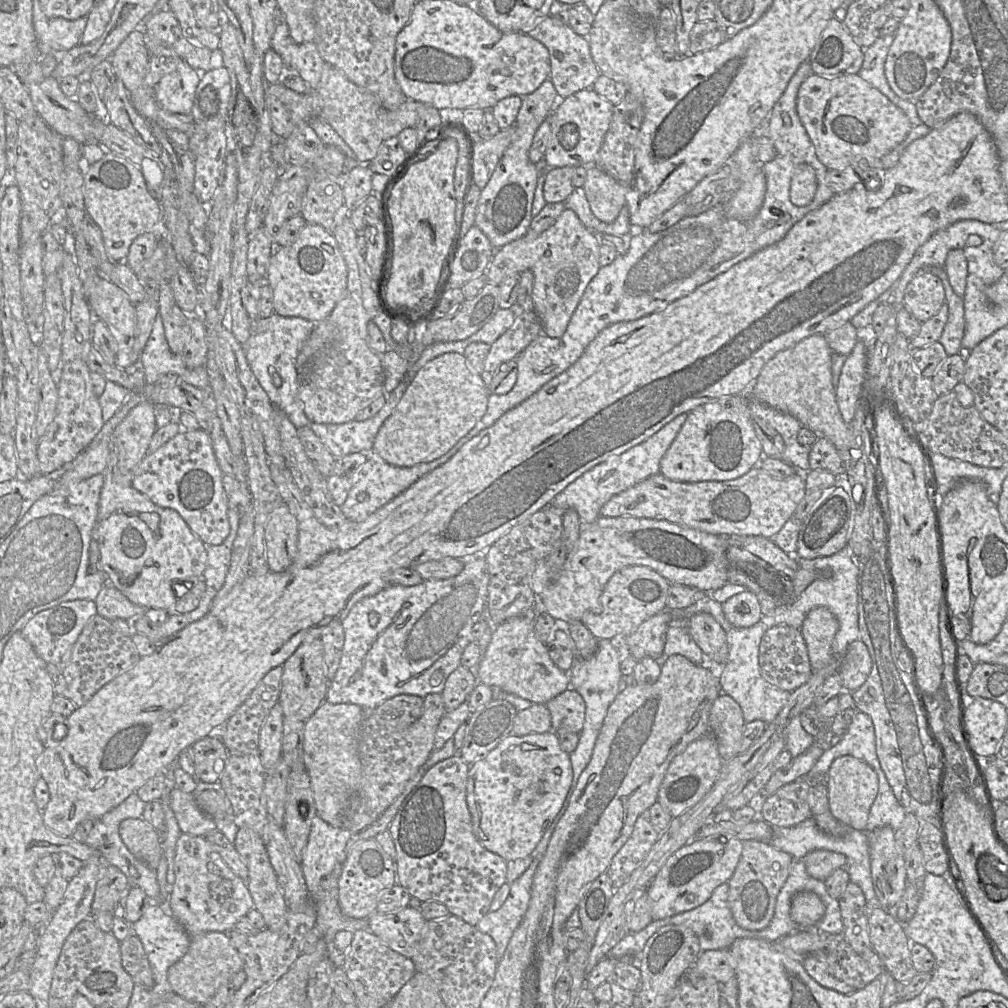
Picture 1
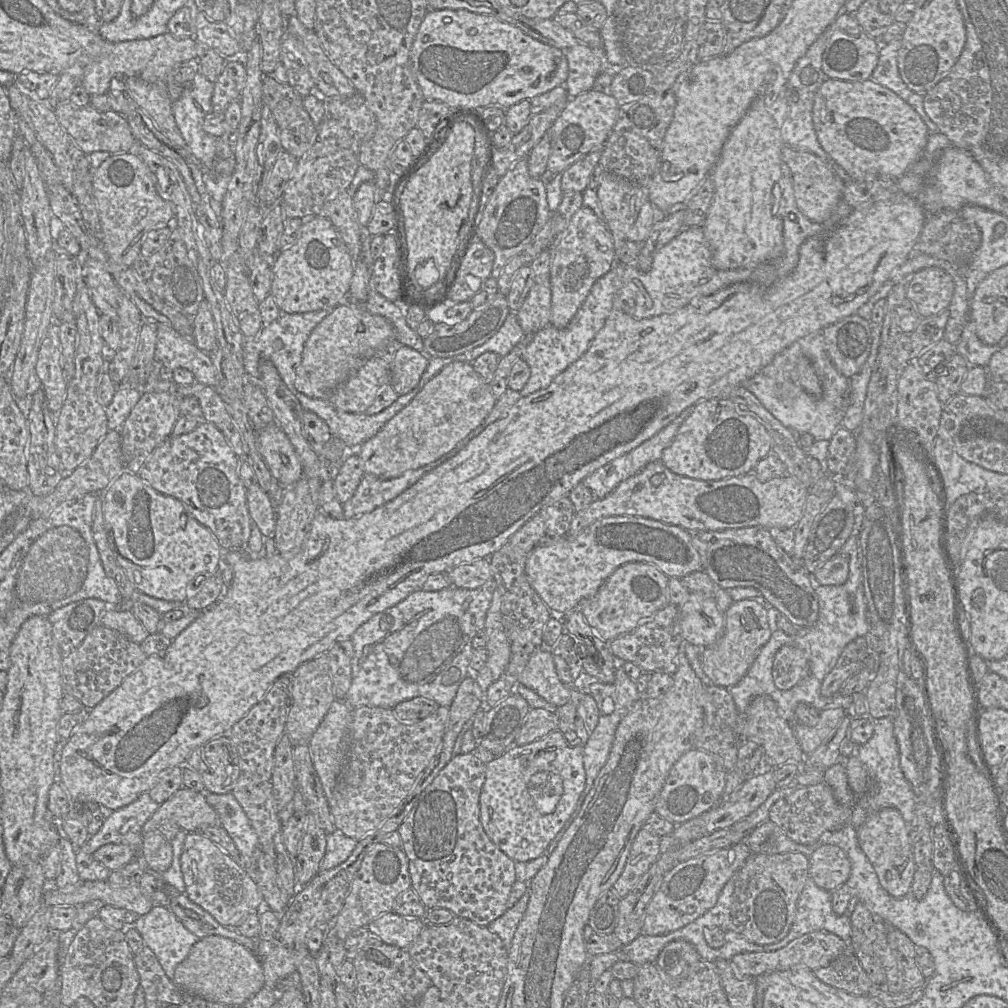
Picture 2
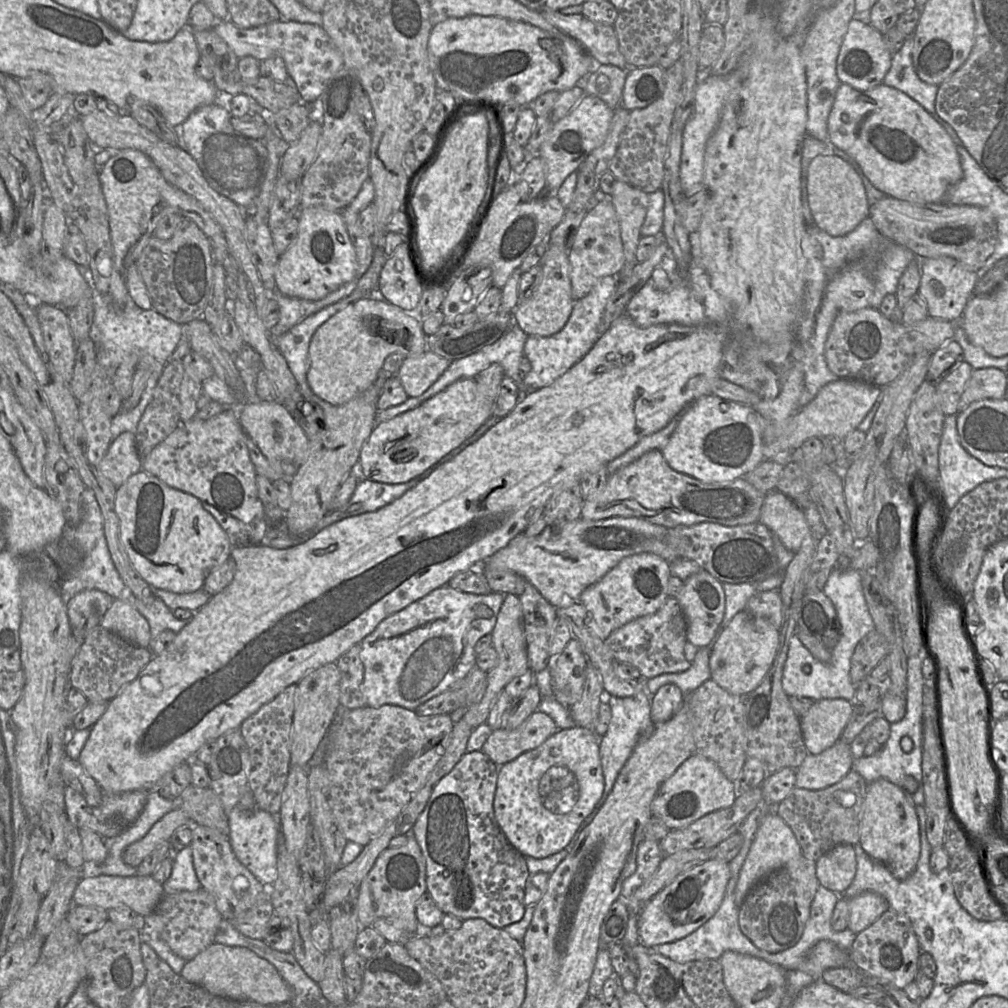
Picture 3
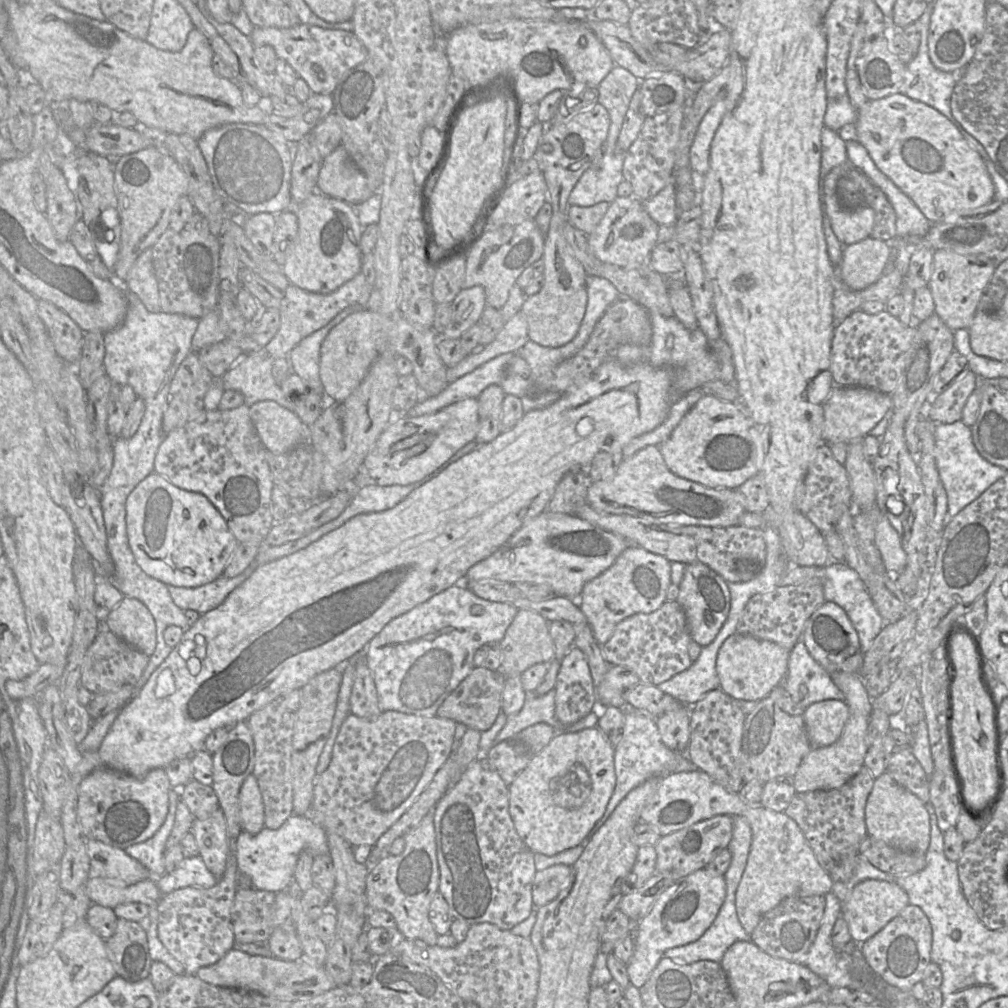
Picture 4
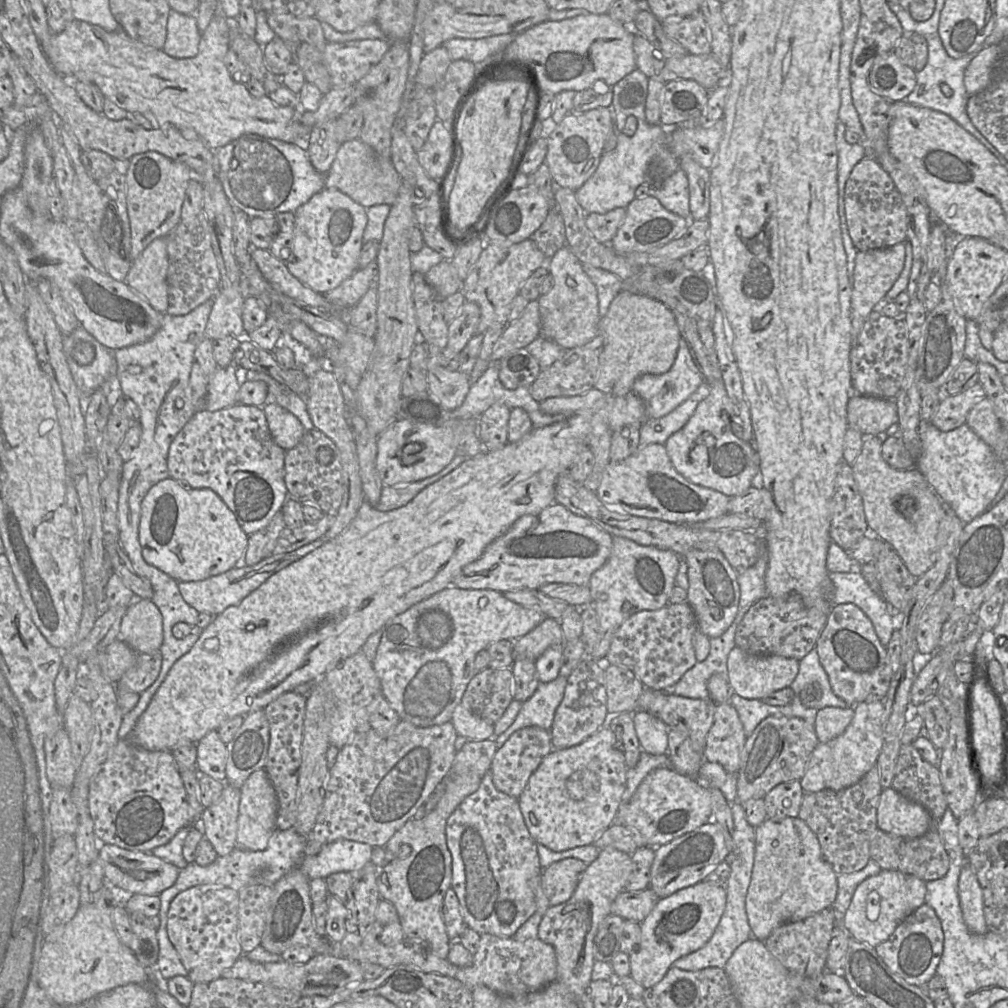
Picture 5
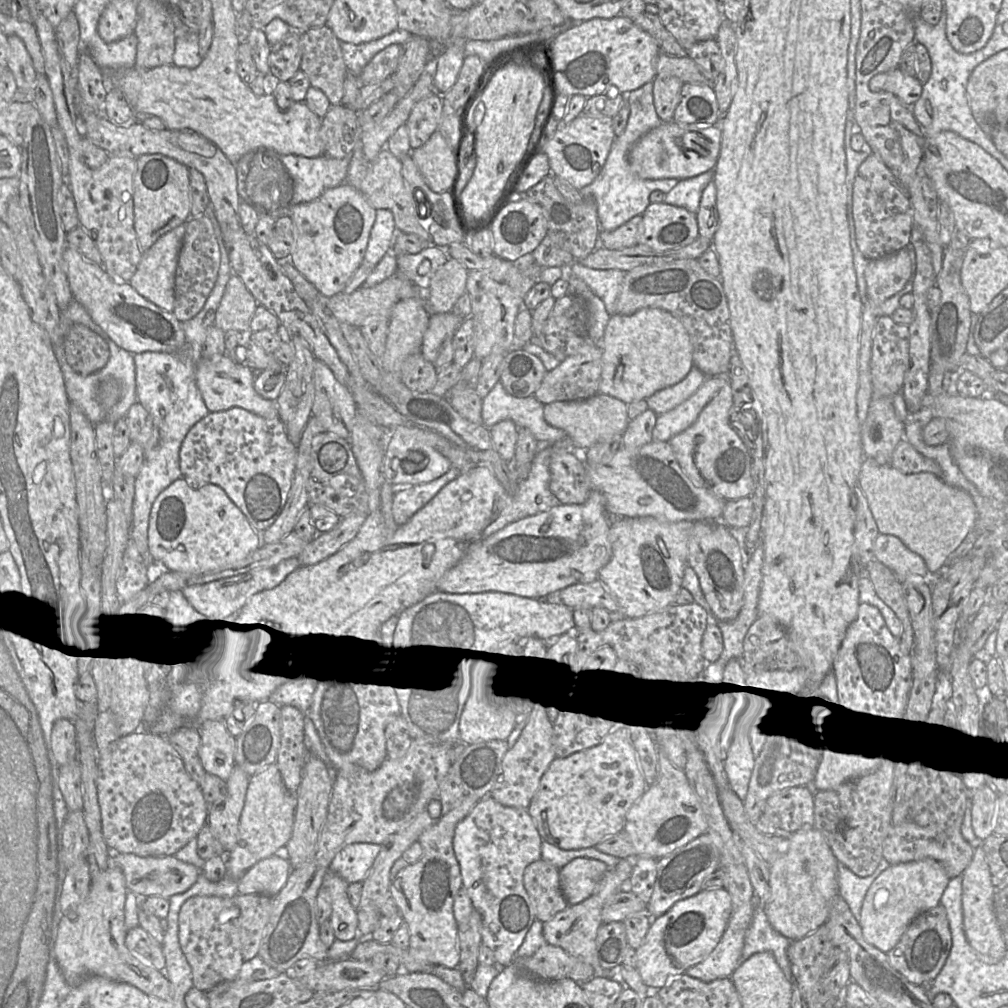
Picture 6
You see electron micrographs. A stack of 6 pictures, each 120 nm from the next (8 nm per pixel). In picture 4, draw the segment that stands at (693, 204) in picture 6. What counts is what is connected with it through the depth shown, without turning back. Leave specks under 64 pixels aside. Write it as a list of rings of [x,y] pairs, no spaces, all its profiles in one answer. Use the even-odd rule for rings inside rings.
[[[673,182],[666,185],[656,196],[644,203],[650,217],[661,226],[674,226],[678,220],[676,187]]]

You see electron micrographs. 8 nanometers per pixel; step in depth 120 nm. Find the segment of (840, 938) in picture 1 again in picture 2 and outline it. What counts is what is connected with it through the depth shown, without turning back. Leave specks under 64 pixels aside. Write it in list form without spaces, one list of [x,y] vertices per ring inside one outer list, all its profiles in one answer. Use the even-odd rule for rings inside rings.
[[[850,947],[829,966],[811,971],[823,983],[855,996],[867,996],[875,987]]]

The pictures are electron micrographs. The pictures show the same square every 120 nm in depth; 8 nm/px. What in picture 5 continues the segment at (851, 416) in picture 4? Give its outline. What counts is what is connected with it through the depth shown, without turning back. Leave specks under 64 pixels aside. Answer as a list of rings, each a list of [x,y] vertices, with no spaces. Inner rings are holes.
[[[854,393],[847,403],[847,421],[862,434],[884,437],[897,424],[897,406],[892,399]]]

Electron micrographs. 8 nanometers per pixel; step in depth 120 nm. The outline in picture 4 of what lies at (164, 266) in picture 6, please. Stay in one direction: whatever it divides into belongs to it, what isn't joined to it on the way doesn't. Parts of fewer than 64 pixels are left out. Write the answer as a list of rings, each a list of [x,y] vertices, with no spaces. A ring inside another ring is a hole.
[[[152,249],[138,257],[126,279],[128,291],[135,294],[152,313],[161,312],[158,283],[153,268]]]

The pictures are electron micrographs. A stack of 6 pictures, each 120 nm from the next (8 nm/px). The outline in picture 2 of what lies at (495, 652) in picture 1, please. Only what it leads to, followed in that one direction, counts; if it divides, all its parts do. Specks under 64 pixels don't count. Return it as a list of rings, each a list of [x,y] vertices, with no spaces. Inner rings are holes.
[[[543,645],[531,654],[521,671],[504,678],[533,690],[555,707],[569,702],[571,693],[575,692],[560,681],[550,649]]]

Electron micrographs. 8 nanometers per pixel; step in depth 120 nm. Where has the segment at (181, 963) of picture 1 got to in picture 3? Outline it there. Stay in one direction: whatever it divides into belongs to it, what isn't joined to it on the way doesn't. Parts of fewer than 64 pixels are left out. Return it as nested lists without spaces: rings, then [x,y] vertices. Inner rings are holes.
[[[214,942],[192,960],[187,961],[180,975],[213,995],[231,1000],[254,1001],[262,1005],[276,1006],[290,1003],[293,998],[293,991],[277,969],[269,961],[245,947]]]

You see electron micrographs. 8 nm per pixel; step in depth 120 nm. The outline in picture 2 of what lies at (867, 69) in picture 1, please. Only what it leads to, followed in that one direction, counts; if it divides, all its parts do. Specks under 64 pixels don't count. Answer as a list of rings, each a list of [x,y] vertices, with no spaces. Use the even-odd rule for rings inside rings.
[[[901,39],[893,40],[888,44],[882,44],[878,64],[871,75],[871,80],[890,89],[911,105],[931,133],[940,132],[937,125],[931,121],[924,110],[924,94],[909,89],[901,78],[898,69],[898,53],[901,44]]]

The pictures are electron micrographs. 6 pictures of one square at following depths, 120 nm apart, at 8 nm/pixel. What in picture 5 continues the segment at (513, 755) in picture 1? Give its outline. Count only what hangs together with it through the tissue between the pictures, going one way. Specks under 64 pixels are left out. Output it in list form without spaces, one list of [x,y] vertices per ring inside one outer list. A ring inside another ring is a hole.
[[[607,726],[578,745],[553,749],[518,798],[525,824],[537,845],[560,852],[594,844],[616,821],[628,770],[617,738]]]

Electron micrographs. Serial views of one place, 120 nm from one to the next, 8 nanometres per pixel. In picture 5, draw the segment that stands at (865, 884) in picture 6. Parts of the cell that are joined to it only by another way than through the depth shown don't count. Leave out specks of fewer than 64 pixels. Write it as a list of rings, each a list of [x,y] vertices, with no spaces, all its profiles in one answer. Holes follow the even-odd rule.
[[[870,860],[860,871],[837,874],[838,893],[832,907],[838,916],[843,916],[848,909],[858,885],[867,878],[875,876],[882,871],[882,868],[875,861]]]

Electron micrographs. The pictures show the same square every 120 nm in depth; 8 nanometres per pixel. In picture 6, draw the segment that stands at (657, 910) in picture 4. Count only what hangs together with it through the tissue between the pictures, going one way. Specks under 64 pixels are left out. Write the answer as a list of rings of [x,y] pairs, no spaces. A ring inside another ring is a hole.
[[[719,888],[701,890],[676,902],[665,914],[653,919],[643,943],[635,953],[636,969],[644,984],[650,990],[658,990],[703,961],[720,941],[731,913],[731,896],[725,888]]]

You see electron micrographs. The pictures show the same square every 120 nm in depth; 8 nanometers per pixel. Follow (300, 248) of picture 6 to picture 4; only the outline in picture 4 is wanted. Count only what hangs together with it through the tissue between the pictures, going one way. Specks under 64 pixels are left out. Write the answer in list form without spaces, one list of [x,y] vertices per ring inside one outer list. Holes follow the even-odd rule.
[[[311,194],[288,211],[293,211],[298,219],[294,246],[282,266],[291,285],[309,292],[328,294],[361,272],[362,227],[352,205],[326,195]]]

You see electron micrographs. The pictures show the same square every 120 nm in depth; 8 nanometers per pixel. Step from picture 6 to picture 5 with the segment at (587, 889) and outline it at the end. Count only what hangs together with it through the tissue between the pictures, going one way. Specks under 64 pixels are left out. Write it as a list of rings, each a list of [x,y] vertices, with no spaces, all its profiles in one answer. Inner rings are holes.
[[[567,858],[542,870],[541,884],[551,906],[564,903],[572,897],[580,875],[587,866],[579,859]]]

